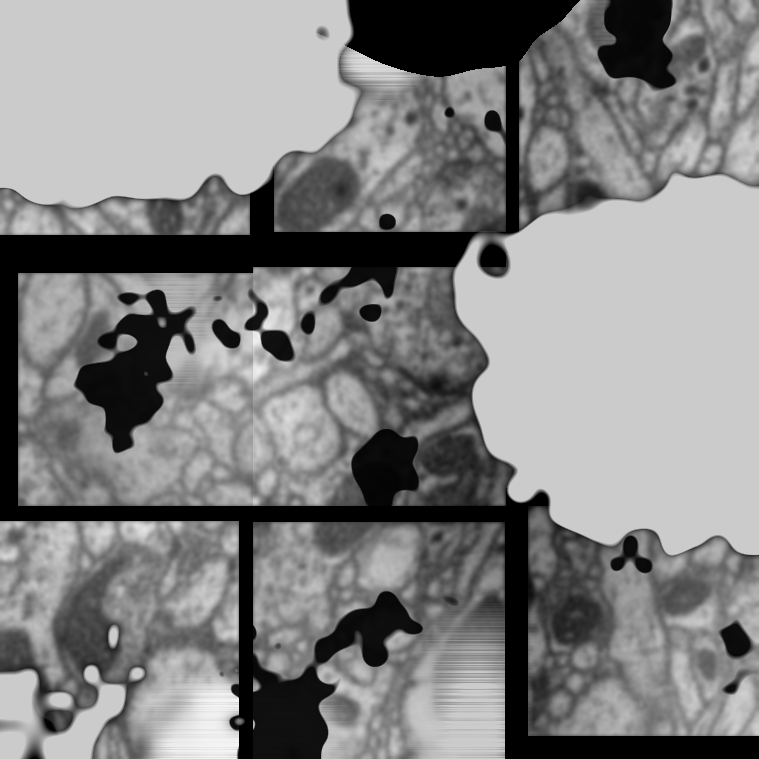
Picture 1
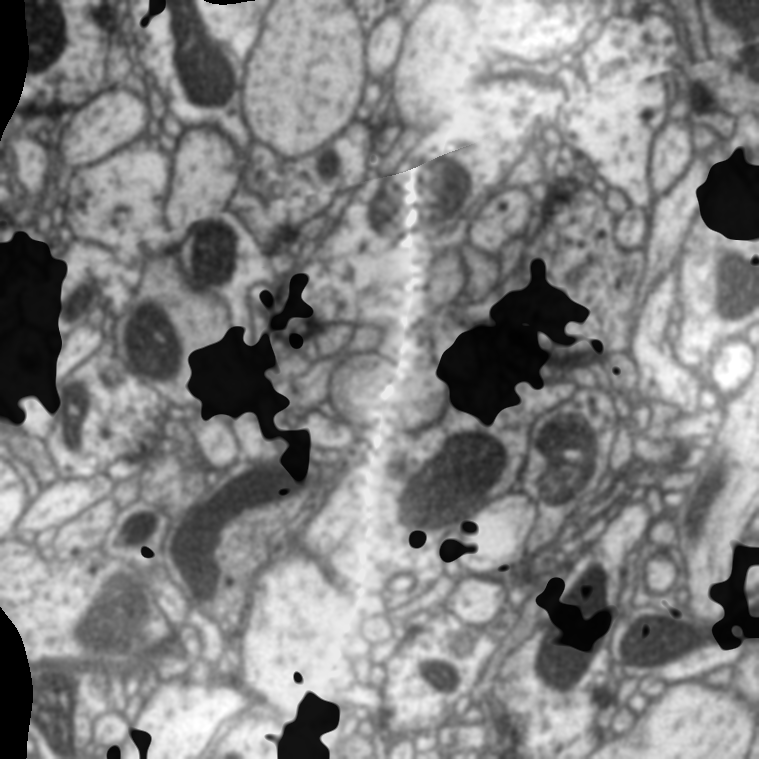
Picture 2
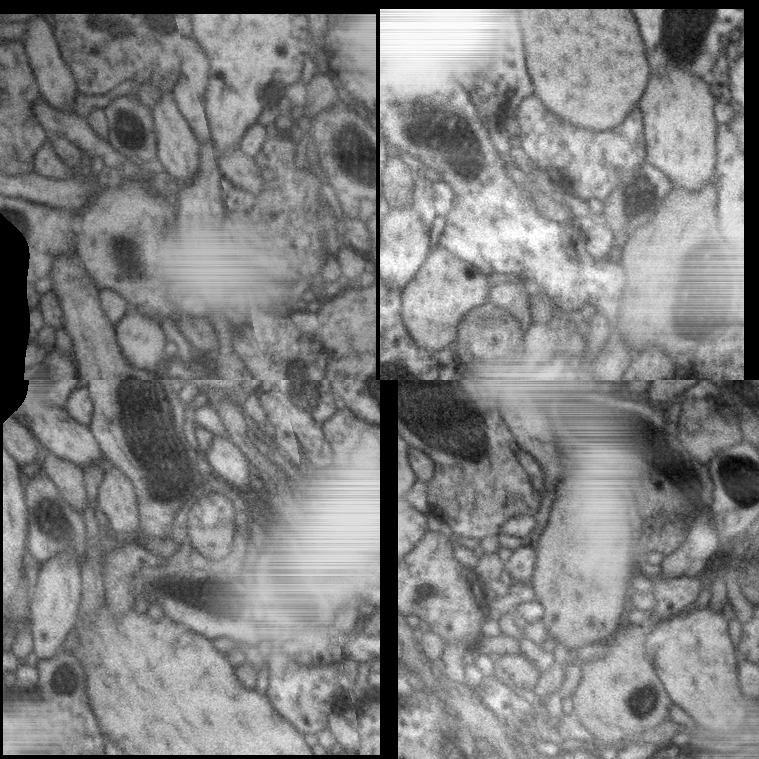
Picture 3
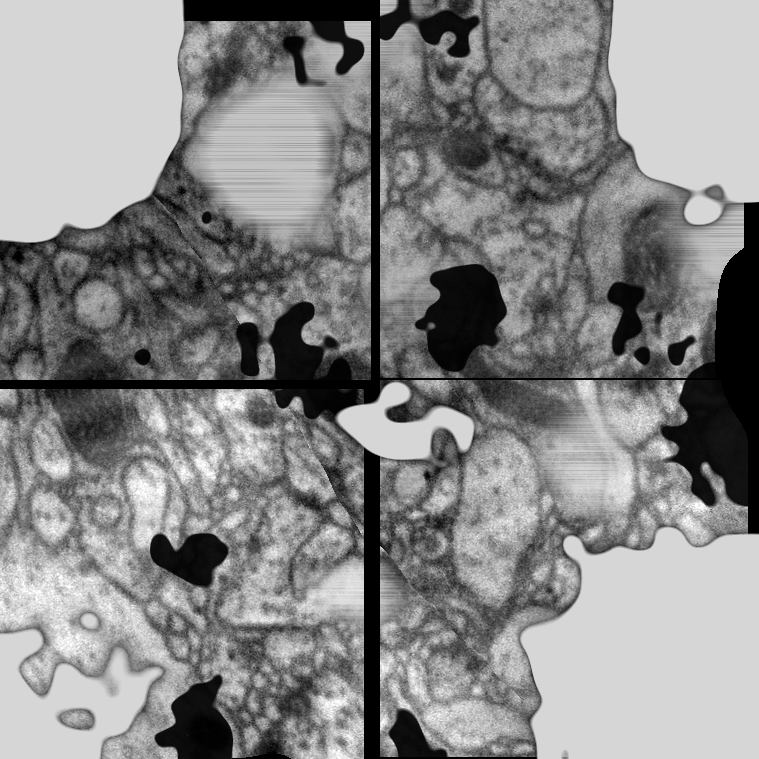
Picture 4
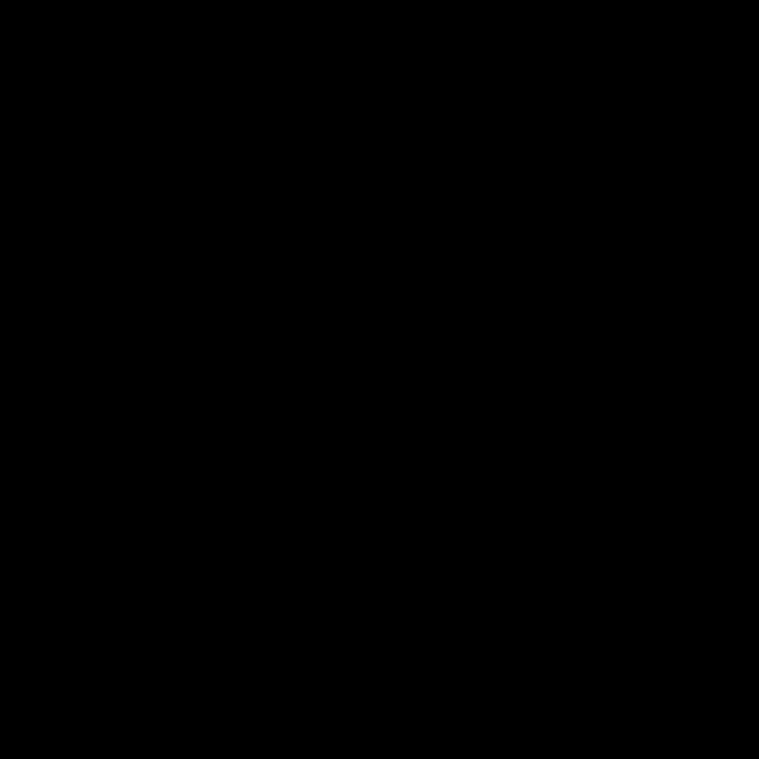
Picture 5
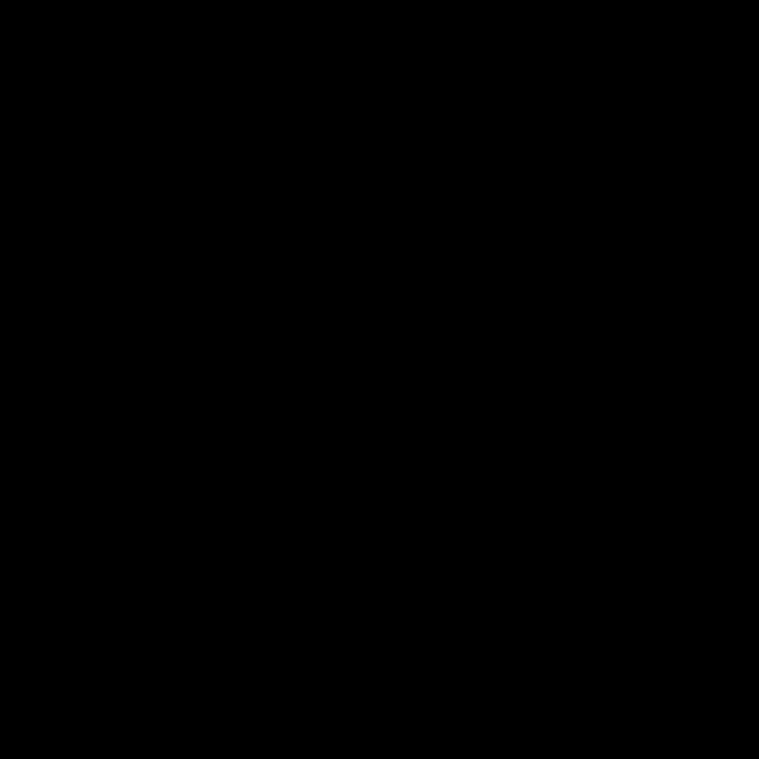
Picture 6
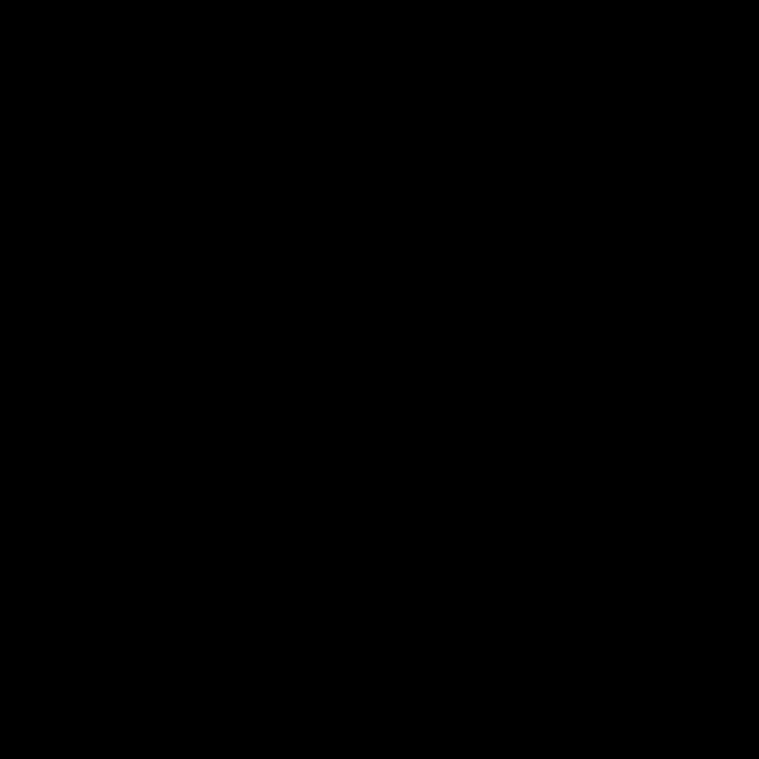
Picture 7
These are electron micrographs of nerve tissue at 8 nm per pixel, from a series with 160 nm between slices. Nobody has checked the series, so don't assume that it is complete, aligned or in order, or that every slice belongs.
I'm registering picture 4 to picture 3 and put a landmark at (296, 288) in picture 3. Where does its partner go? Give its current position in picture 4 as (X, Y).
(240, 265)

